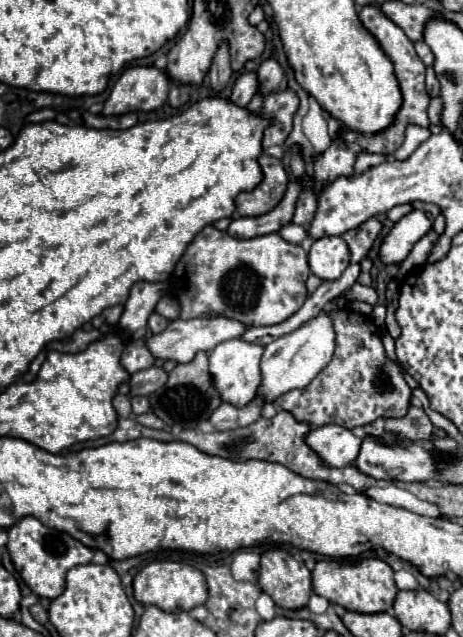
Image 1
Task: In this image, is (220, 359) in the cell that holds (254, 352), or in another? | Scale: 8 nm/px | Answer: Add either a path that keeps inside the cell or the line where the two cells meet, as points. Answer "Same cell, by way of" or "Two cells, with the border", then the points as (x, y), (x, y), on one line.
Same cell, by way of (221, 356)

